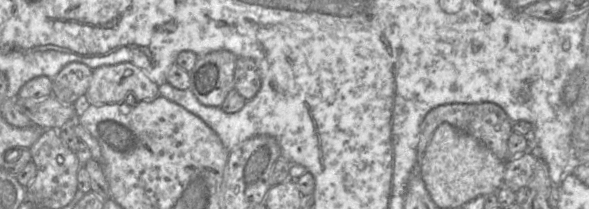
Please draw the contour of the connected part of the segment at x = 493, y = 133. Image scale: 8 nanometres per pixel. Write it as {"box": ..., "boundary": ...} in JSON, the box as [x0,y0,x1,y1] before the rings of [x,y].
{"box":[417,103,512,167],"boundary":[[[455,103],[441,105],[430,110],[420,126],[419,143],[417,147],[417,163],[421,167],[422,160],[436,128],[448,123],[453,127],[471,135],[489,148],[500,160],[506,162],[510,159],[508,152],[508,139],[512,133],[512,122],[507,113],[494,103]]]}

